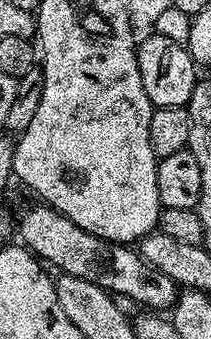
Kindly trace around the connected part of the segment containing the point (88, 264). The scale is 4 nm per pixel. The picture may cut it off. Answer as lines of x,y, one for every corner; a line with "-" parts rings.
34,203
19,221
17,219
16,233
18,237
22,236
21,244
47,266
55,265
67,277
88,279
88,283
96,283
96,287
109,291
115,298
127,297
138,305
147,305
145,308
150,311
169,310
178,299
179,286
168,279
164,271
156,271
154,265
146,262
137,248
100,239
76,227
72,219
60,215
45,203

